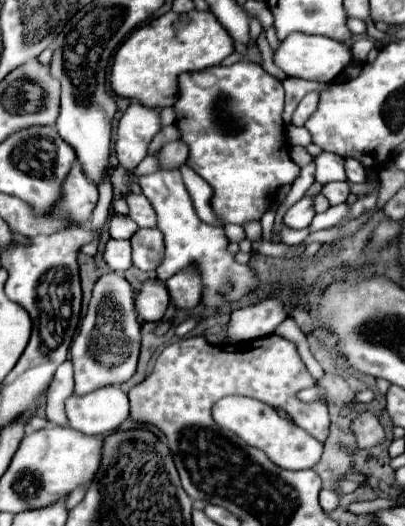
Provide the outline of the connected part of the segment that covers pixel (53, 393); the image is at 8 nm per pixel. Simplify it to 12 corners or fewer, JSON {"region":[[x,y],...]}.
{"region":[[73,363],[59,365],[47,391],[47,419],[67,425],[73,393]]}

